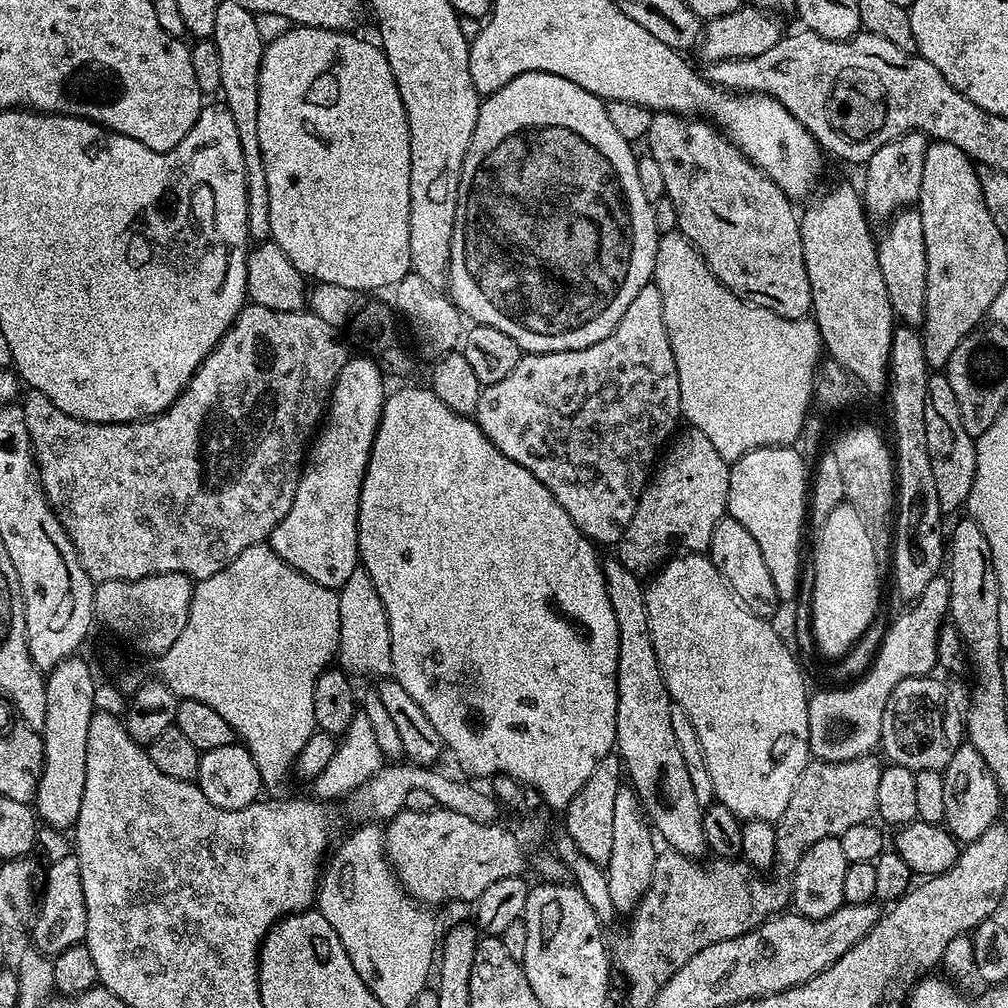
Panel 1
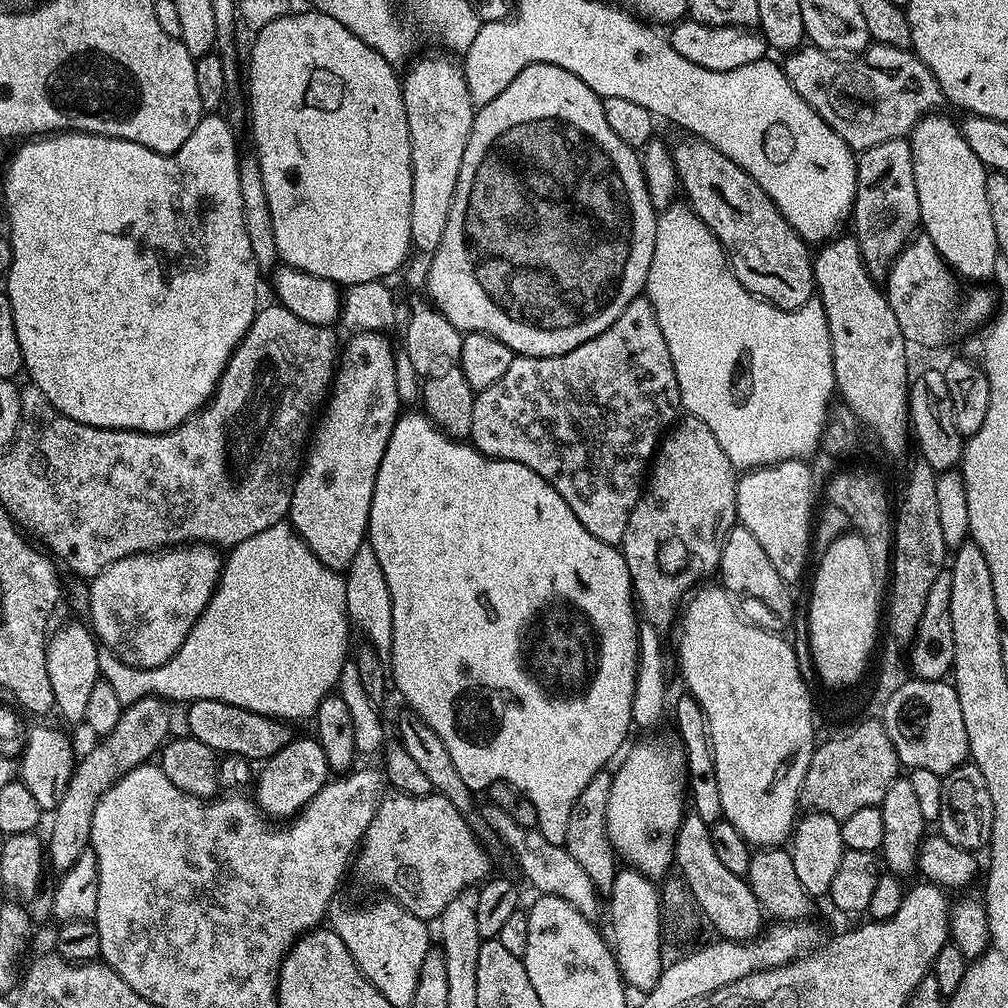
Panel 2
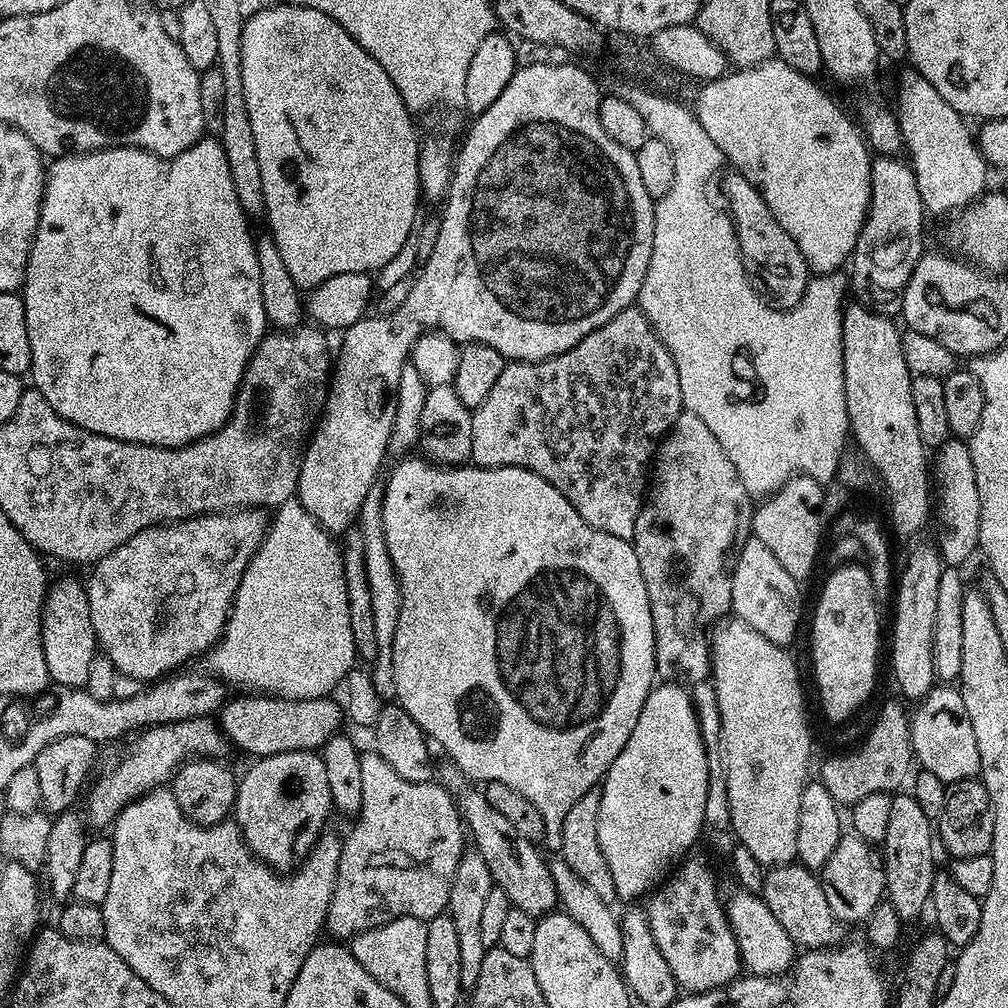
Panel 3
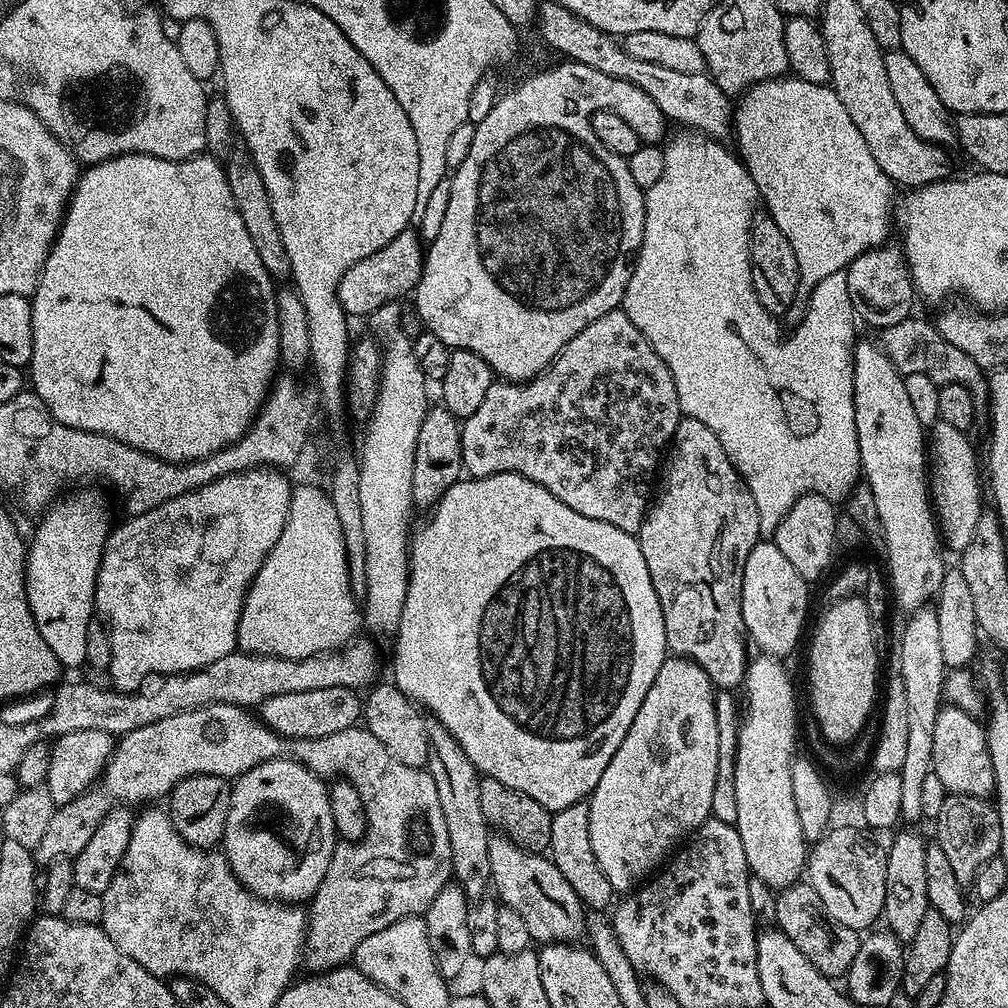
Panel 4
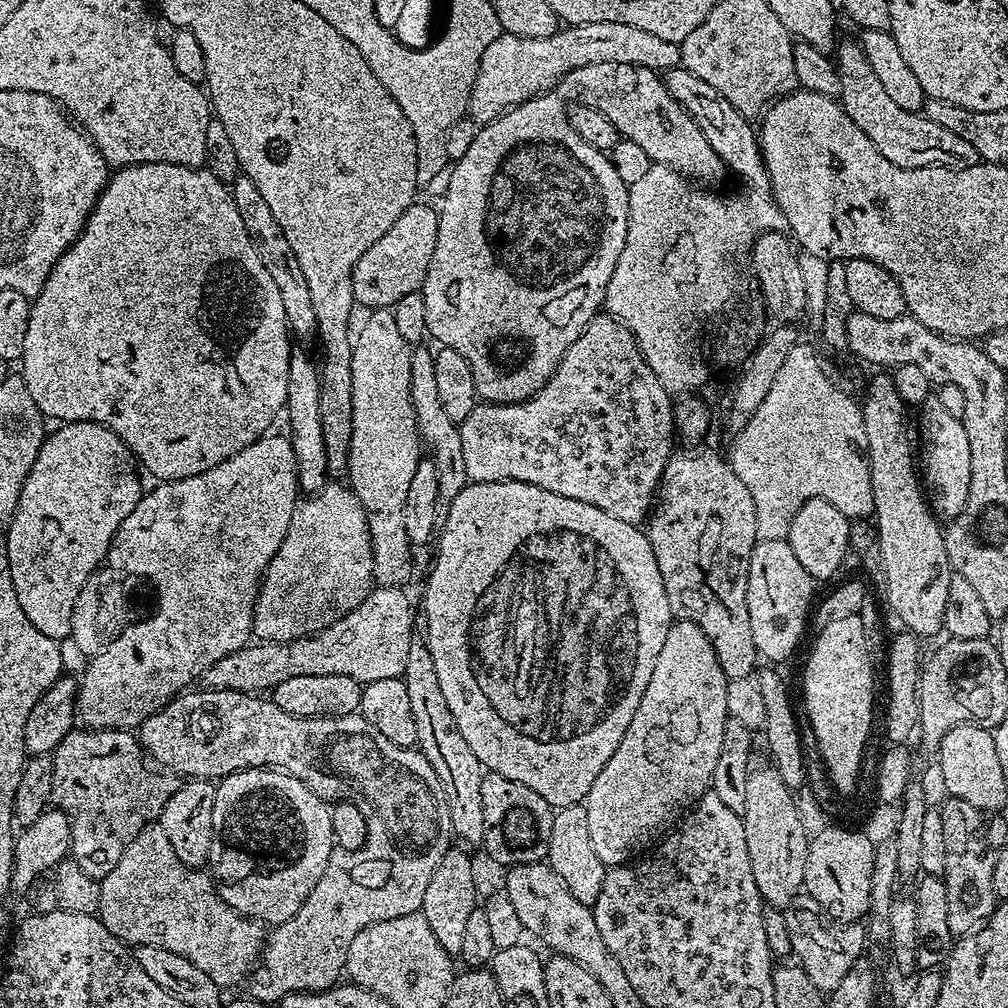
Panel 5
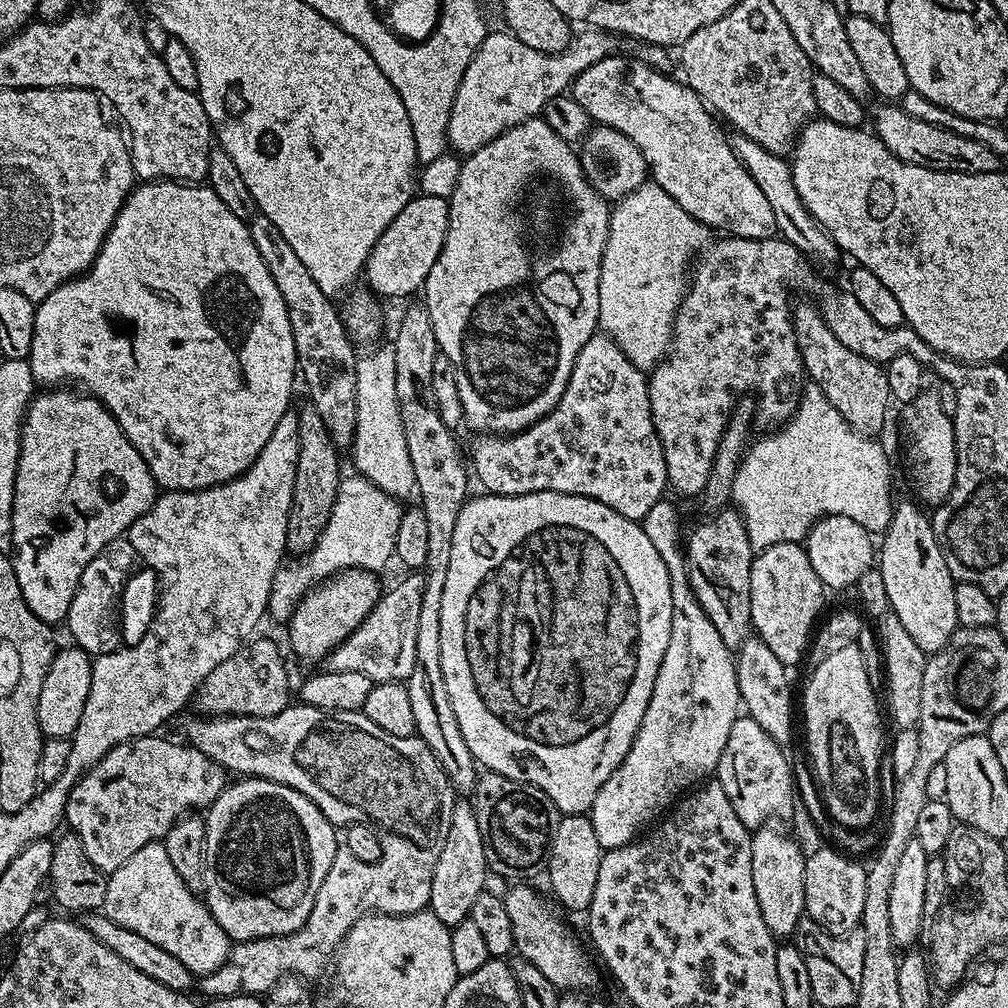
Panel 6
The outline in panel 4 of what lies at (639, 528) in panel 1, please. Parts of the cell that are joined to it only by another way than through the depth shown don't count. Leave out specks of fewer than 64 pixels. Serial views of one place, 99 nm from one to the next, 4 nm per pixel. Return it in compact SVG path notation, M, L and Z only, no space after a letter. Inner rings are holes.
M684 416L674 430L670 447L666 452L666 459L662 464L662 475L659 477L654 499L649 503L648 511L644 513L644 521L640 527L638 539L642 558L646 558L646 570L650 570L650 582L654 582L654 594L658 594L658 602L662 606L662 618L666 626L666 642L671 651L700 663L702 670L706 670L706 674L712 679L712 683L717 689L739 689L743 685L744 675L748 672L750 663L748 656L750 641L748 632L744 629L744 619L742 618L742 578L746 570L746 558L750 558L750 550L754 550L754 546L761 539L760 527L758 526L758 506L754 506L746 482L730 462L726 450L722 450L722 442L718 442L714 430L710 430L710 426L705 426L703 422L698 422L698 418Z

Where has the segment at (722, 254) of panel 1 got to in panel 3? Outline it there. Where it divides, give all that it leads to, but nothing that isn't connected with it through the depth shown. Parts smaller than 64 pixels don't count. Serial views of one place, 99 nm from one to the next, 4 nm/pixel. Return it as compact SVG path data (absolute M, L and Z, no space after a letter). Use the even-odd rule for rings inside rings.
M728 170L723 173L723 180L723 203L728 215L732 217L732 225L740 243L740 257L749 280L756 285L757 292L777 308L795 308L810 279L810 269L802 258L802 250L798 250L798 246L794 246L794 238L790 238L790 234L778 226L778 218L770 214L770 206L766 206L762 194L754 190L744 175Z

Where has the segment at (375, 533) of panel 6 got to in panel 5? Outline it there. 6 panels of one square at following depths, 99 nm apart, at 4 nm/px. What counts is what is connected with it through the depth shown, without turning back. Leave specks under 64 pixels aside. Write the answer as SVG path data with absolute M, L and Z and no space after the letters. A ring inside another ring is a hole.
M329 482L322 491L297 503L290 530L278 554L270 562L260 593L256 599L254 632L264 642L287 642L319 633L321 628L335 624L341 614L353 612L372 593L374 587L374 554L372 535L368 529L368 514L362 502L344 482Z

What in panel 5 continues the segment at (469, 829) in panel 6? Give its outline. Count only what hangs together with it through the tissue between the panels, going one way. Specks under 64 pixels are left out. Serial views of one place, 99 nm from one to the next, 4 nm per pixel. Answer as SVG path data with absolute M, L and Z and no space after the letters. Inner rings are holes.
M459 847L449 848L448 853L442 858L438 870L434 870L434 878L430 880L430 886L426 888L426 898L420 907L426 922L430 922L430 930L434 930L434 938L438 938L438 942L442 942L442 950L446 950L448 955L453 958L459 957L470 914L474 914L474 910L478 906L478 900L476 900L476 872L472 869L471 858L463 852L465 849Z

